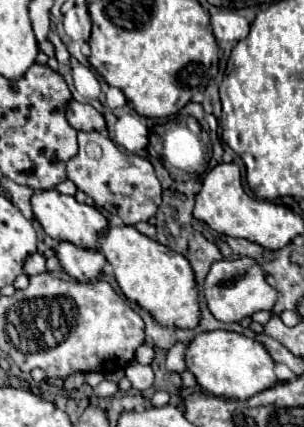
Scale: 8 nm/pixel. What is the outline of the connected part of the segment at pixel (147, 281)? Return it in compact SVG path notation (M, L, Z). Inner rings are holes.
M109 227L99 241L99 251L115 267L115 279L123 295L171 329L195 329L201 321L199 291L191 263L177 251L141 235L135 227Z

